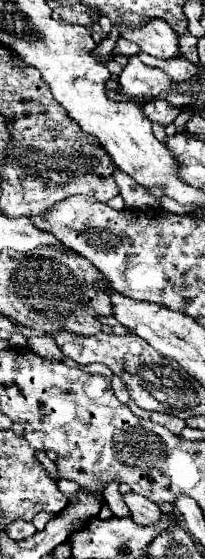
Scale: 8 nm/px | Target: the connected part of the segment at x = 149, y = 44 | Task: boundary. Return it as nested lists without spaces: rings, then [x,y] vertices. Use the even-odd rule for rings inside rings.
[[[149,21],[145,27],[141,29],[125,29],[123,25],[119,27],[121,37],[135,41],[141,51],[159,57],[159,59],[173,59],[173,57],[181,57],[179,53],[179,35],[163,21]]]

